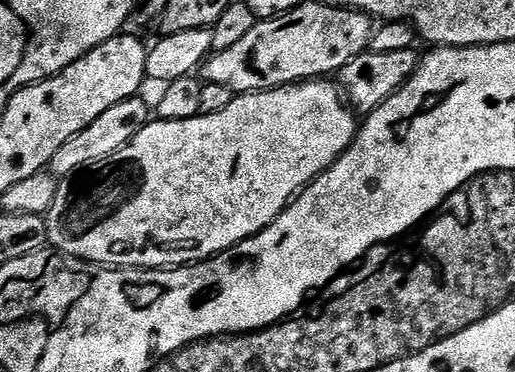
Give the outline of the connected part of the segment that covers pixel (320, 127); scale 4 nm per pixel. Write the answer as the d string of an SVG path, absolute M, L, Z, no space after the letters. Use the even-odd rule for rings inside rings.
M306 80L291 86L278 86L275 90L258 90L252 94L238 94L233 97L231 104L227 104L227 108L223 108L223 112L201 114L191 120L150 121L149 125L144 126L126 146L119 148L119 152L111 152L111 156L87 164L71 172L68 178L58 181L55 204L51 204L45 218L49 233L49 246L54 251L69 254L72 258L82 258L85 262L96 262L99 266L159 270L203 262L206 258L213 258L216 254L230 250L232 246L238 246L243 240L263 232L263 228L271 225L309 183L316 180L328 166L335 164L339 156L343 156L343 152L353 143L353 137L357 135L359 122L354 111L347 105L342 91L336 85L333 87L329 82L332 81Z

